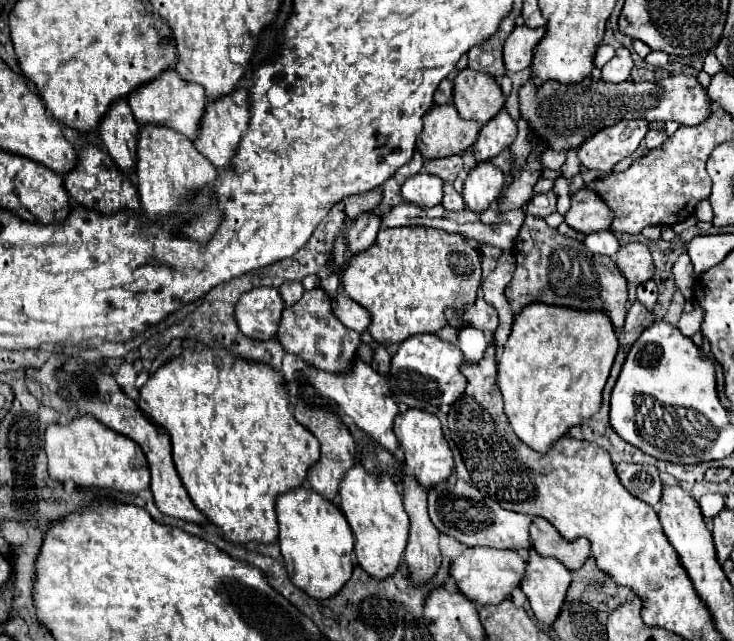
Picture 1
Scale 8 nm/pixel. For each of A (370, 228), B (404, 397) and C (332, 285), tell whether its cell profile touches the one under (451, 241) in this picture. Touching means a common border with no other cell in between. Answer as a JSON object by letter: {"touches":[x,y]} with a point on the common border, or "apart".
{"A":{"touches":[369,246]},"B":{"touches":[414,334]},"C":{"touches":[340,281]}}

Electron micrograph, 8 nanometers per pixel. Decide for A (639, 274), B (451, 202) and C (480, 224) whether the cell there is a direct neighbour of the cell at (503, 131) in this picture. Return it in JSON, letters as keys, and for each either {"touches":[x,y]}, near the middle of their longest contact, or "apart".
{"A":"apart","B":"apart","C":"apart"}

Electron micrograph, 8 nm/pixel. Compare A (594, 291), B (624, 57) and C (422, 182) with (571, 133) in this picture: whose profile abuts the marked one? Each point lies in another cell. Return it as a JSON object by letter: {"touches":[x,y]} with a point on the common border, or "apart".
{"A":"apart","B":{"touches":[612,82]},"C":"apart"}

